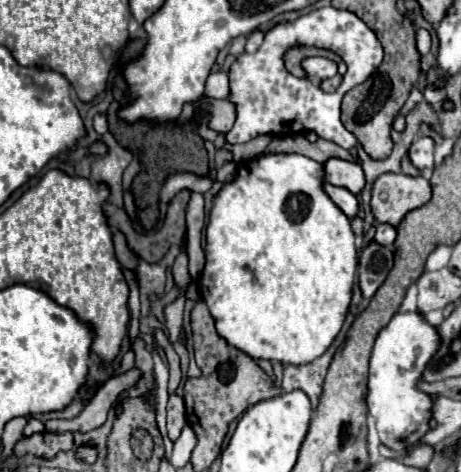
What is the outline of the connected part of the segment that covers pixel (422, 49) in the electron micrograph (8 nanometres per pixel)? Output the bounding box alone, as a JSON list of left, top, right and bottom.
[416,28,431,56]

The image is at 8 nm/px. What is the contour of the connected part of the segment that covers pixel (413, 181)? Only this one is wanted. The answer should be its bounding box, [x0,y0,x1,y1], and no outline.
[372,174,432,226]

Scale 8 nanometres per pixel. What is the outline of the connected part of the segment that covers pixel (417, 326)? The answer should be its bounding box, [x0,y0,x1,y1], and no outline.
[366,312,438,452]

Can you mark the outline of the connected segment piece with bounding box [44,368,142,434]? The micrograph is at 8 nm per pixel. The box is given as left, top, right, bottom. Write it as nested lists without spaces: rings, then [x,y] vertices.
[[[132,368],[122,376],[114,376],[96,393],[94,398],[74,420],[48,420],[44,424],[46,432],[90,432],[104,424],[111,407],[117,402],[121,392],[132,388],[140,380],[140,370]]]

